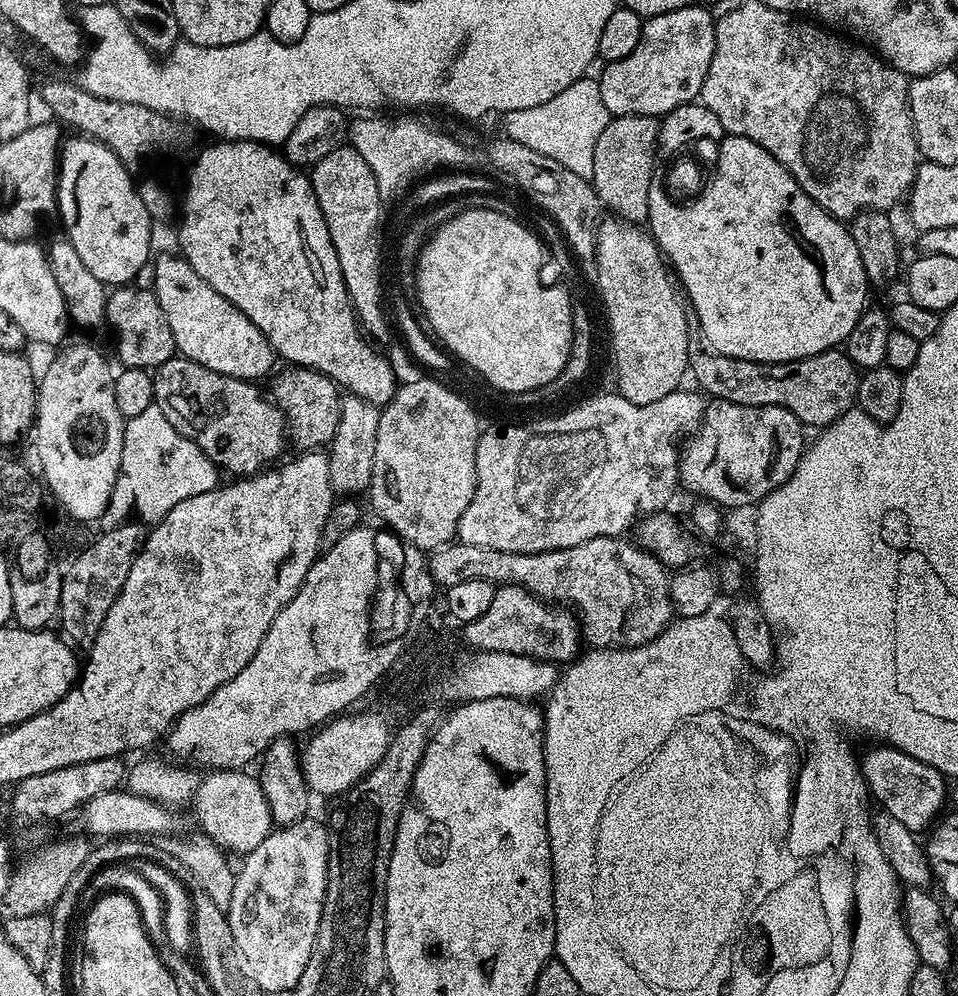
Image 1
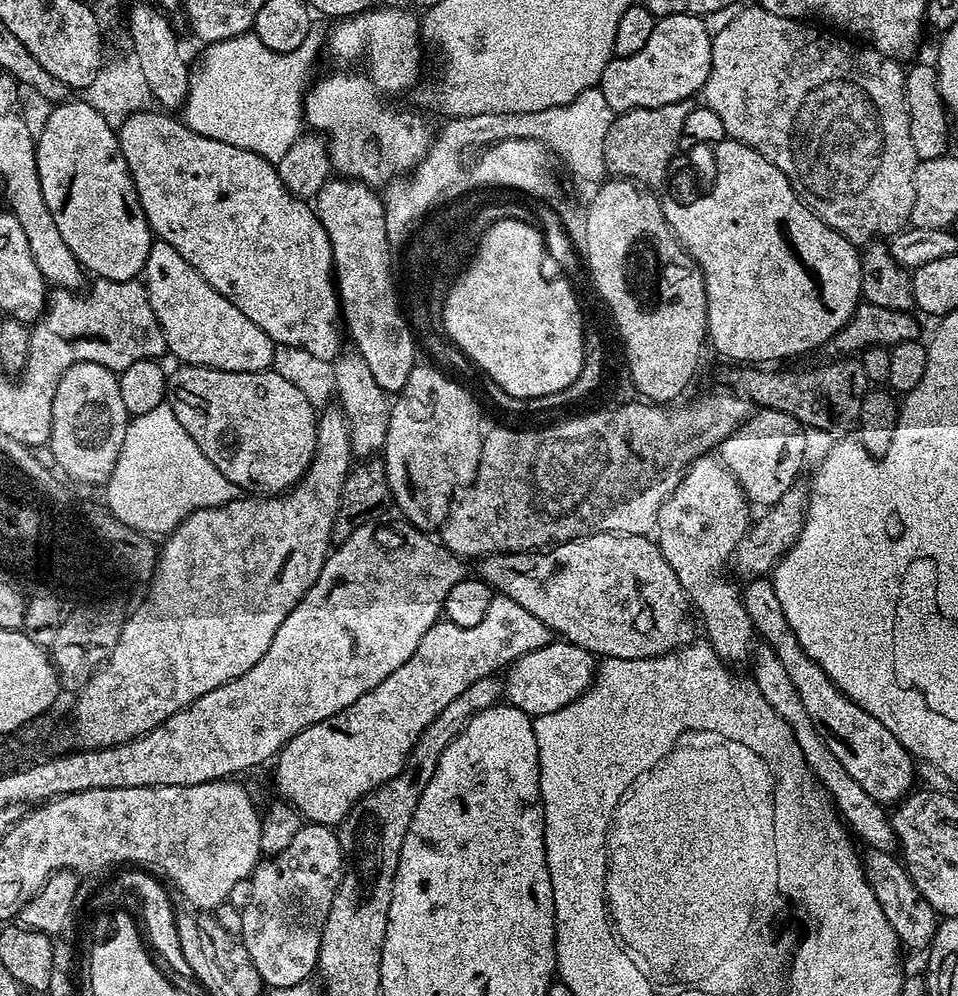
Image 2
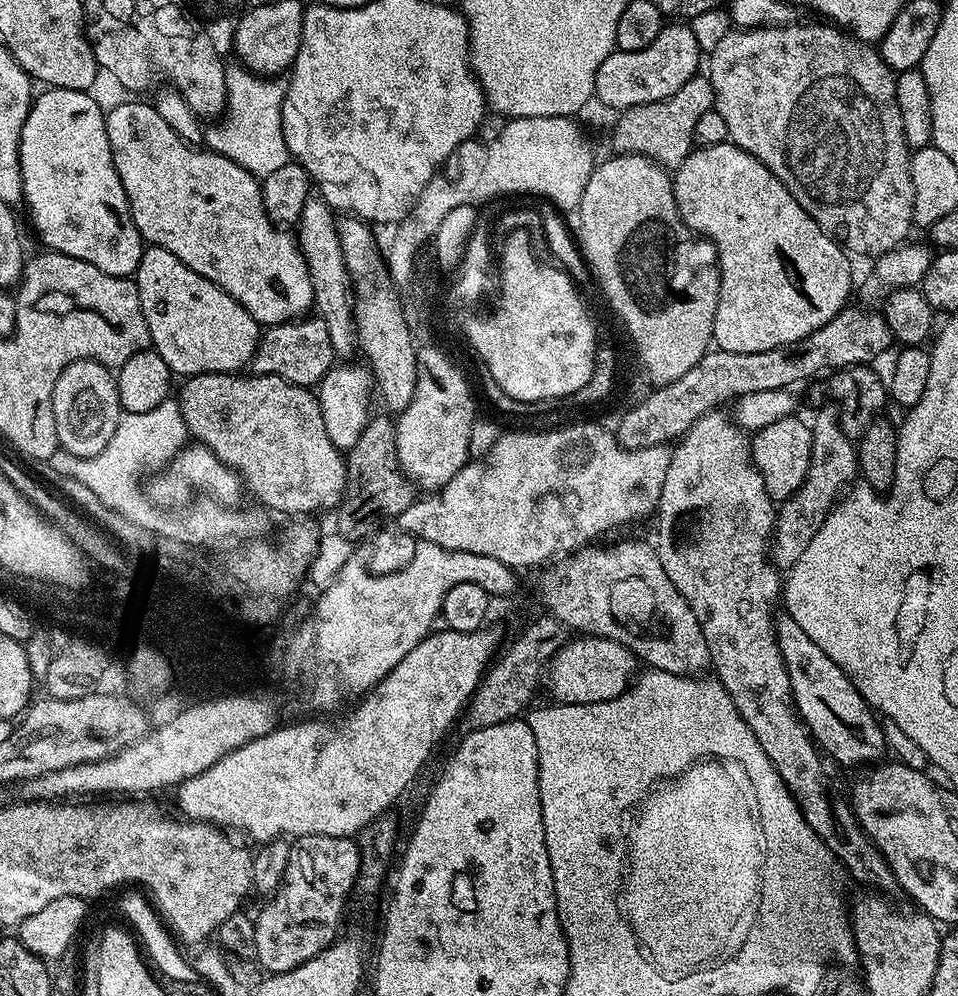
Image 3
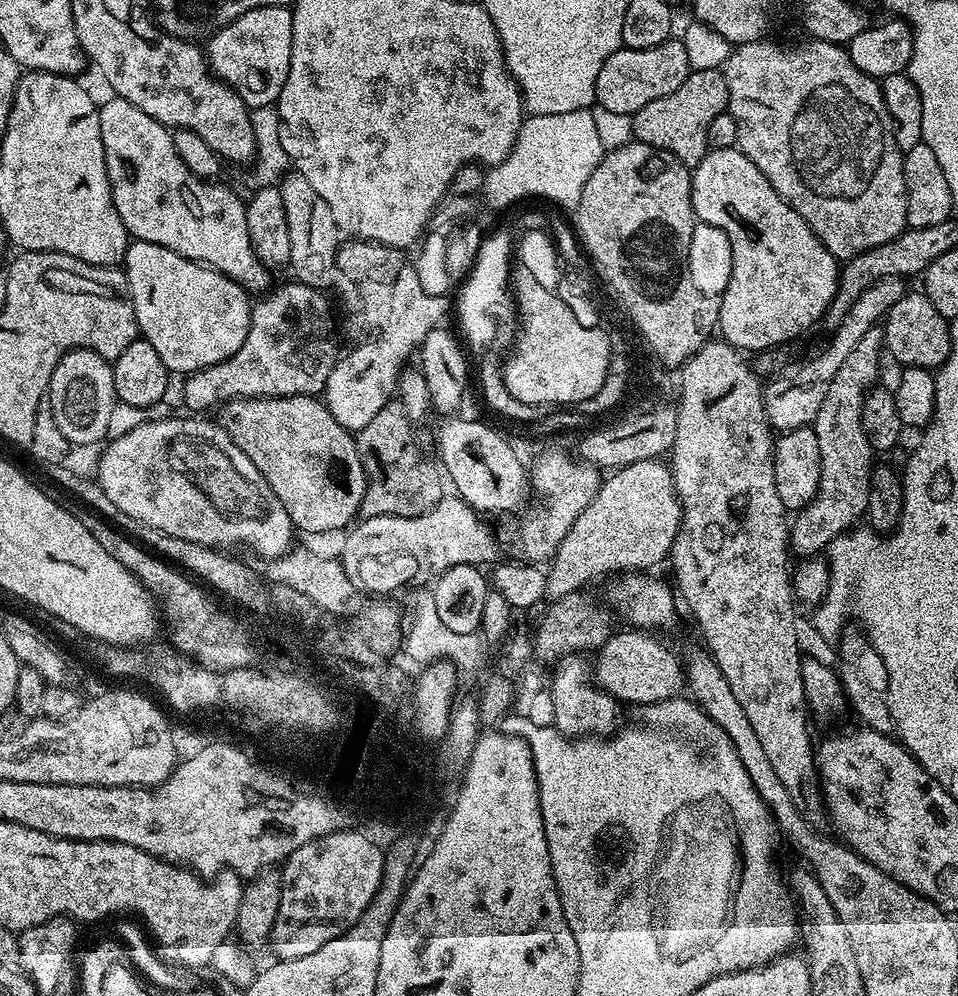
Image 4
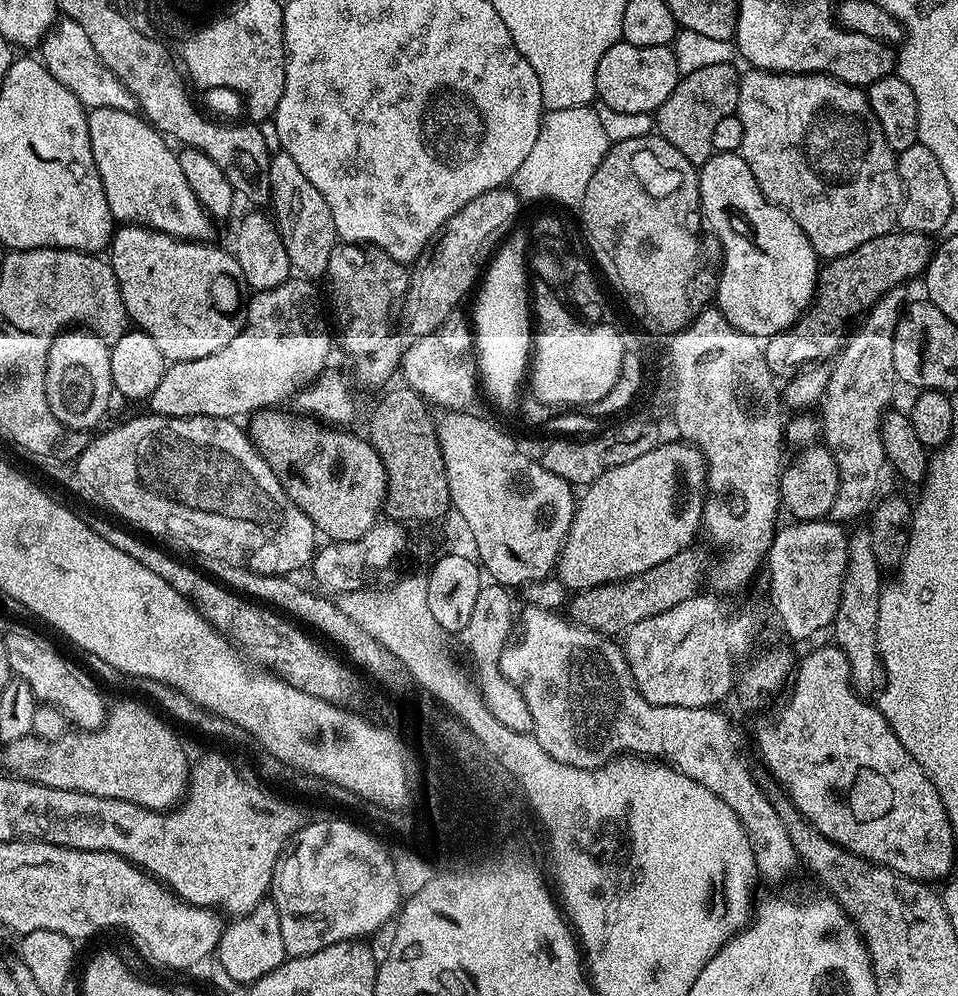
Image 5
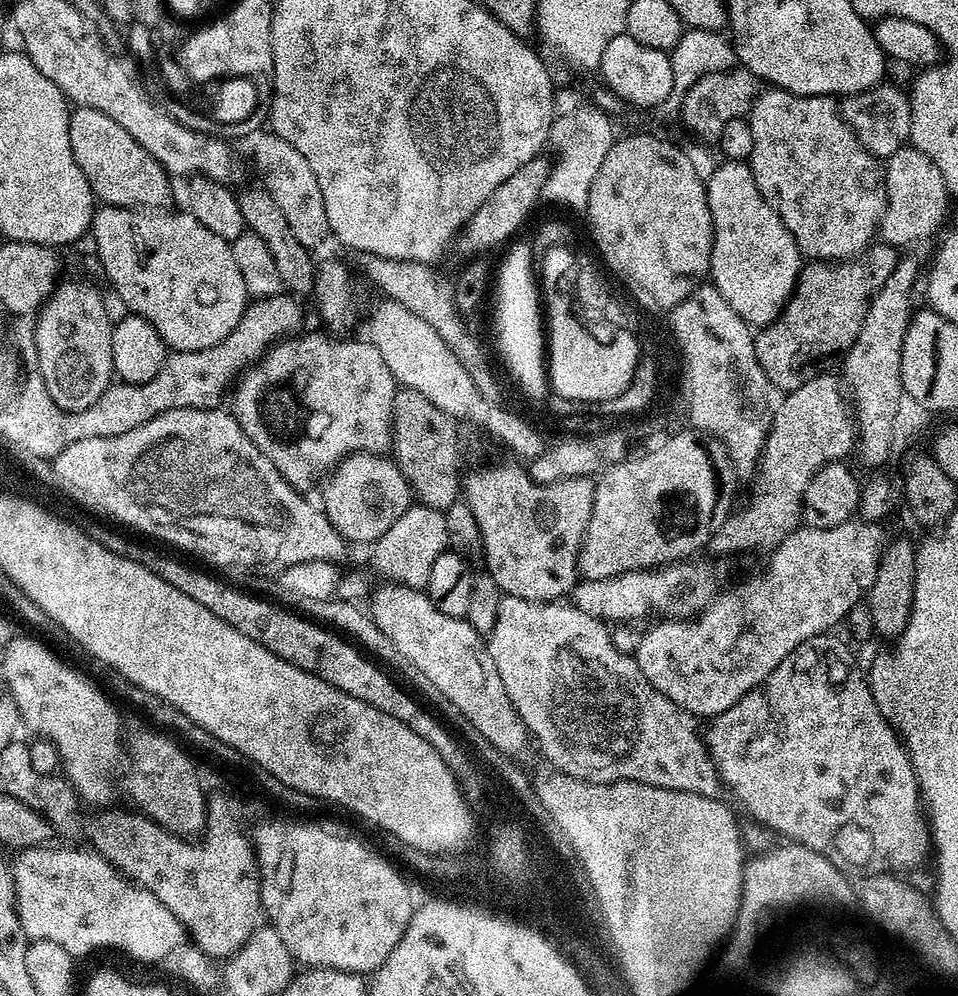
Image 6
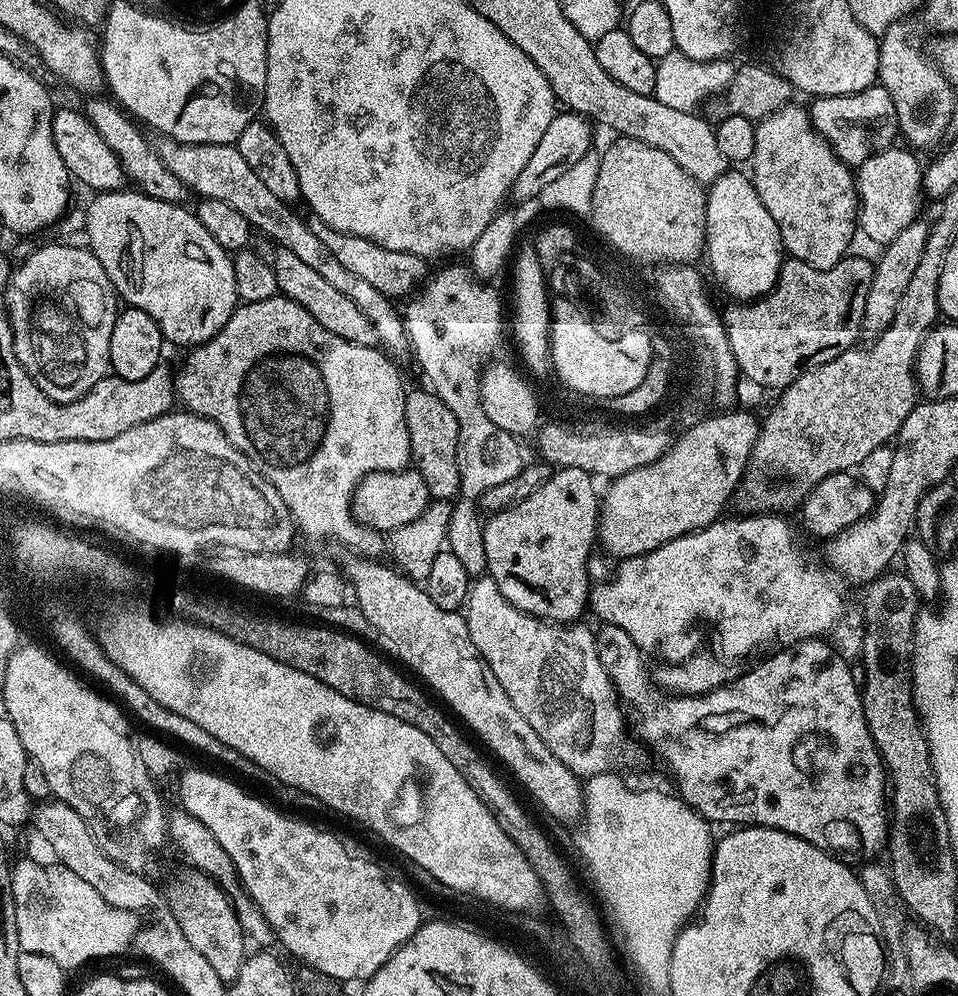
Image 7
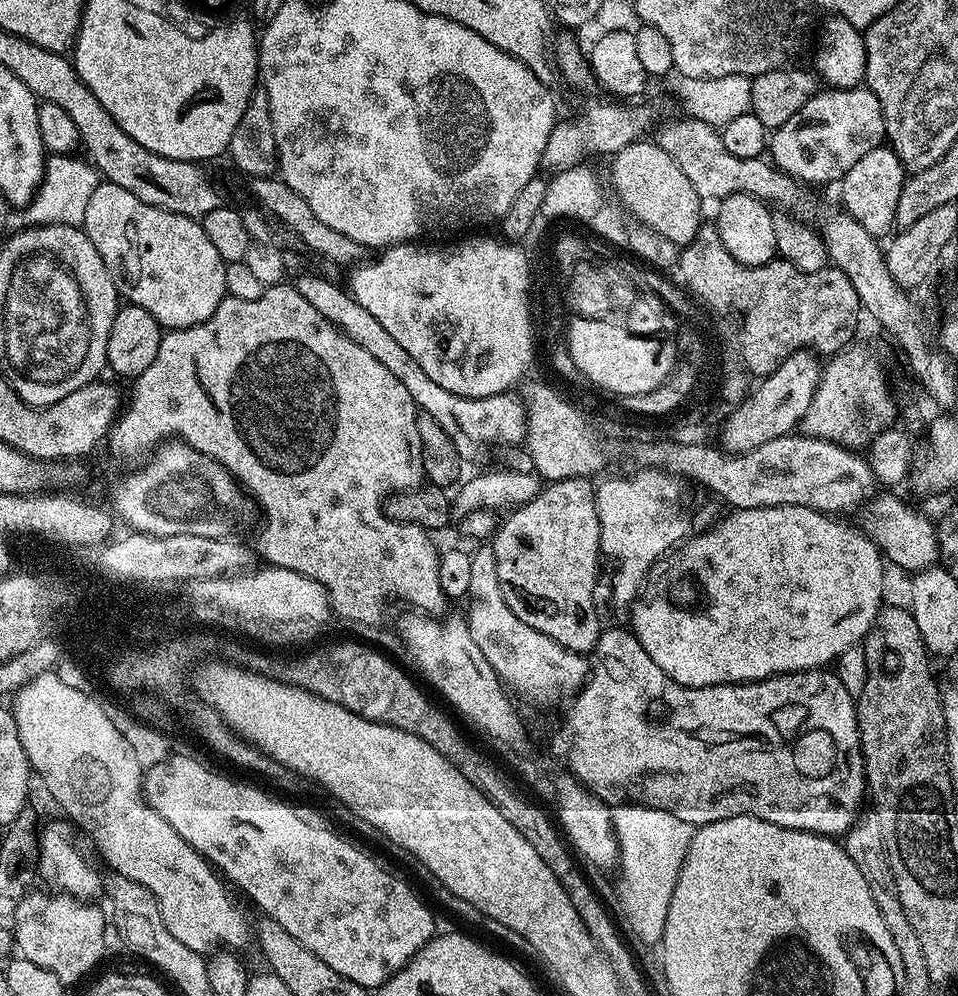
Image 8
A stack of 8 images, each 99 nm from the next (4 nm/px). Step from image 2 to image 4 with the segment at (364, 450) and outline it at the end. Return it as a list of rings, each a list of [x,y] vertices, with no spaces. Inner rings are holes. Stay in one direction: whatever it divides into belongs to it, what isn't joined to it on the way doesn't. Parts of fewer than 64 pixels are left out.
[[[295,170],[289,171],[279,181],[278,187],[286,206],[286,230],[290,230],[288,264],[292,268],[292,276],[306,286],[331,289],[335,256],[342,245],[342,233],[334,222],[334,214],[330,214],[330,206],[326,206],[318,190],[314,190],[314,186],[310,186],[310,182],[306,182],[306,178],[302,178],[302,174]]]

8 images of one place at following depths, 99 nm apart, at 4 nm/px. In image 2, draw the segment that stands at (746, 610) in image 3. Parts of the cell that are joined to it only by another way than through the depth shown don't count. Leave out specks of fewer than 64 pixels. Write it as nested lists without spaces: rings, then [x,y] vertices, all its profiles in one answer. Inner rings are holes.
[[[701,454],[693,460],[684,472],[682,482],[668,495],[666,502],[662,502],[662,510],[658,510],[658,522],[654,539],[660,546],[660,552],[666,558],[670,570],[678,578],[689,605],[700,611],[700,620],[704,623],[707,643],[719,654],[720,659],[728,664],[735,664],[742,659],[745,661],[754,645],[754,629],[750,616],[746,612],[744,597],[741,589],[732,580],[724,577],[724,567],[729,567],[733,559],[738,542],[748,533],[753,523],[753,509],[745,496],[742,486],[734,478],[734,474],[725,466],[723,459],[712,454]],[[865,847],[861,864],[864,868],[864,877],[870,882],[870,890],[874,890],[874,896],[882,906],[882,914],[886,914],[890,926],[894,926],[894,934],[900,939],[901,945],[905,949],[927,949],[936,933],[938,913],[932,909],[930,902],[926,902],[926,898],[922,898],[918,886],[914,886],[903,863],[891,852]]]

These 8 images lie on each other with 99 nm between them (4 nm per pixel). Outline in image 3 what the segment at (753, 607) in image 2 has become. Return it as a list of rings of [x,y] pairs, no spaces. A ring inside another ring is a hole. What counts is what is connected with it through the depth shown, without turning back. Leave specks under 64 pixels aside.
[[[786,612],[781,613],[775,621],[775,636],[778,638],[782,662],[789,672],[792,703],[819,751],[825,757],[833,756],[840,764],[872,766],[883,761],[886,747],[881,721],[852,685],[852,679],[842,670],[842,666],[838,666],[830,654],[815,645],[802,626]]]

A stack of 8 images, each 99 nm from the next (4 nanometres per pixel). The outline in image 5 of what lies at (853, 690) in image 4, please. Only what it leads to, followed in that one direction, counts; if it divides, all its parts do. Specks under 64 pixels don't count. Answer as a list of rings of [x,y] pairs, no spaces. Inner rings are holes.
[[[861,530],[857,536],[853,535],[848,541],[848,566],[842,584],[842,598],[838,602],[838,614],[834,614],[830,625],[830,633],[834,639],[835,647],[846,654],[850,665],[851,684],[857,693],[865,698],[870,694],[877,695],[883,691],[885,682],[884,664],[881,662],[879,648],[876,645],[878,638],[878,606],[880,605],[880,590],[882,587],[882,569],[878,558],[874,558],[874,542],[867,530]]]

